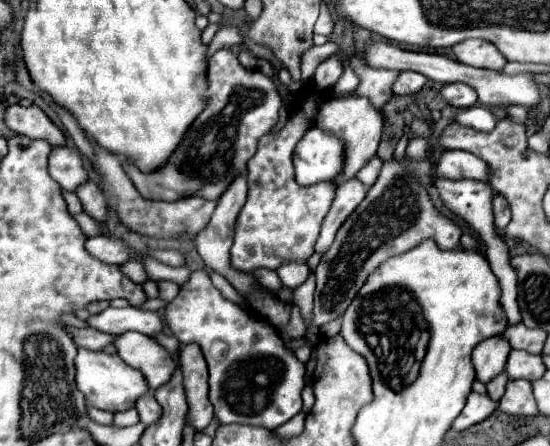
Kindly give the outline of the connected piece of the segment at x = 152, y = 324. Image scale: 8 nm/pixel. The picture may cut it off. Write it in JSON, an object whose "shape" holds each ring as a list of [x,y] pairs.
{"shape":[[[133,306],[127,308],[107,308],[95,316],[87,318],[87,324],[99,332],[117,336],[127,330],[135,330],[147,336],[159,334],[163,330],[163,322],[157,312],[145,312]]]}

